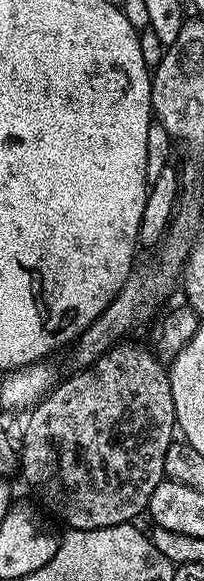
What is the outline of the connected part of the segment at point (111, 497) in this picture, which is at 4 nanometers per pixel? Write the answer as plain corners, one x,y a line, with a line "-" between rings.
121,340
116,343
115,346
111,346
105,354
101,356
94,364
90,364
84,370
76,370
72,372
72,375
68,379
61,381
52,391
50,391
37,406
32,407
30,413
27,415
28,423
24,426
24,443
19,443
18,446
18,466
22,471
24,470
24,478
26,481
32,485
32,490
37,494
38,497
44,501
42,503
43,509
47,511
49,515
57,514
62,521
65,522
65,527
71,528
73,530
92,530
92,529
102,529
110,528
112,525
122,525
124,523
131,523
133,520
136,520
136,517
139,514
143,515
148,509
148,501
150,496
154,492
154,488
158,488
158,484
162,481
165,481
164,477
164,461
166,460
166,448
170,448
170,444
174,440
174,435
177,433
178,427
176,424
176,413
174,412
174,396
170,392
170,380
168,379
168,371
166,369
165,363
160,363
150,351
147,350
144,346
139,346
136,342
128,342
129,340

